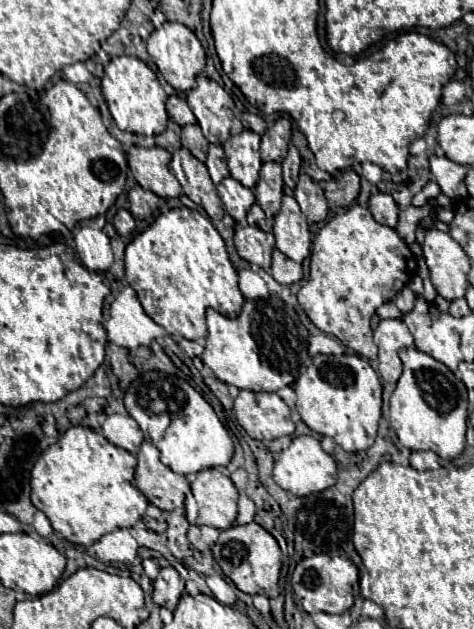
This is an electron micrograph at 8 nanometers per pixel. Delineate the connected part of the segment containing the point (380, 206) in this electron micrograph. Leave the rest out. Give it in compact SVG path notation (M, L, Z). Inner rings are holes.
M374 191L374 195L370 197L370 211L374 215L374 219L382 225L390 225L390 227L396 227L398 223L398 205L396 201L388 195L388 193L380 193L380 191Z

